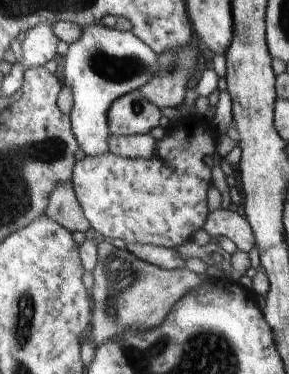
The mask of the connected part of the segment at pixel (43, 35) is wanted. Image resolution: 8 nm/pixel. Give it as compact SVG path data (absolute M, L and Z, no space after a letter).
M46 21L26 32L22 53L17 55L24 69L44 66L50 59L57 59L56 46L60 39L54 35L52 25L54 21Z

